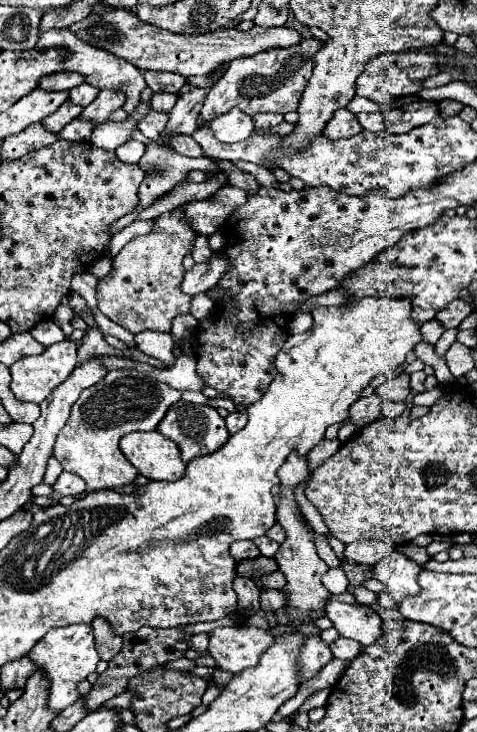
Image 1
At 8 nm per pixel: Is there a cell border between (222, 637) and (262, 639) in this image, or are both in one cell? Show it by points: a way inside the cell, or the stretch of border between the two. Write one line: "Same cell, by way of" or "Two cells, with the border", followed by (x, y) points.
Same cell, by way of (223, 636)

